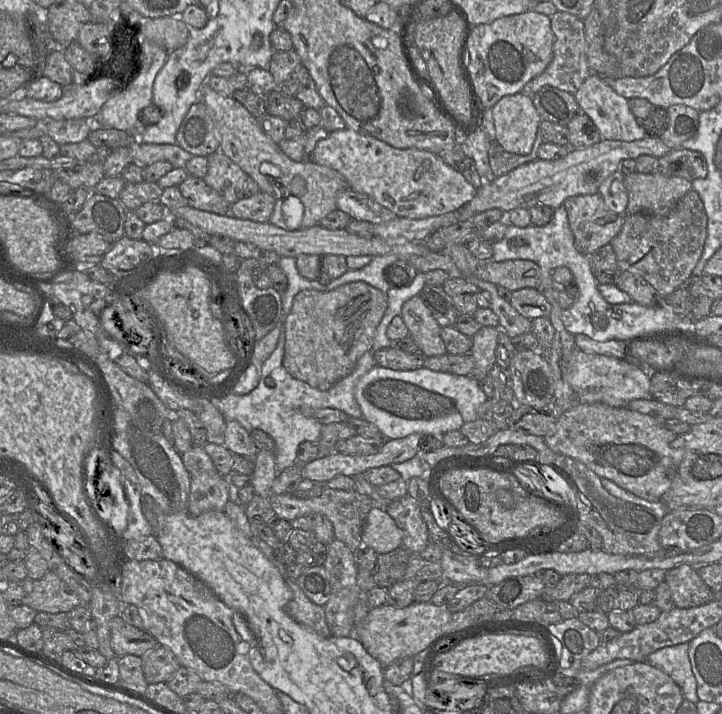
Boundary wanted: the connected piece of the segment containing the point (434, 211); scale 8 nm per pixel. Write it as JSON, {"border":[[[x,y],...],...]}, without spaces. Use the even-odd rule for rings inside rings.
{"border":[[[349,128],[333,131],[328,138],[320,140],[314,149],[312,161],[336,170],[346,179],[351,190],[371,197],[398,217],[407,219],[425,219],[456,211],[470,202],[477,191],[460,172],[445,164],[439,155],[416,148],[397,149]]]}

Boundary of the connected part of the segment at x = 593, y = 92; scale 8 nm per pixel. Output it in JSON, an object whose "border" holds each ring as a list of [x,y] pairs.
{"border":[[[591,74],[574,96],[580,111],[590,117],[603,139],[631,142],[647,137],[646,131],[630,110],[629,99],[615,92],[599,75]]]}

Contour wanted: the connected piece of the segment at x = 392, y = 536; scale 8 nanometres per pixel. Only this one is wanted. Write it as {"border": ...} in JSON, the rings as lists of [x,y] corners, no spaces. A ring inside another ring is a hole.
{"border":[[[374,505],[362,529],[362,545],[379,554],[402,546],[403,532],[384,507]]]}

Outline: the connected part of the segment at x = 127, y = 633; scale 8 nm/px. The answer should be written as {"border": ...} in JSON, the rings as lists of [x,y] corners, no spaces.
{"border":[[[120,616],[110,622],[110,642],[118,657],[128,654],[142,657],[158,645],[149,632],[131,626]]]}

